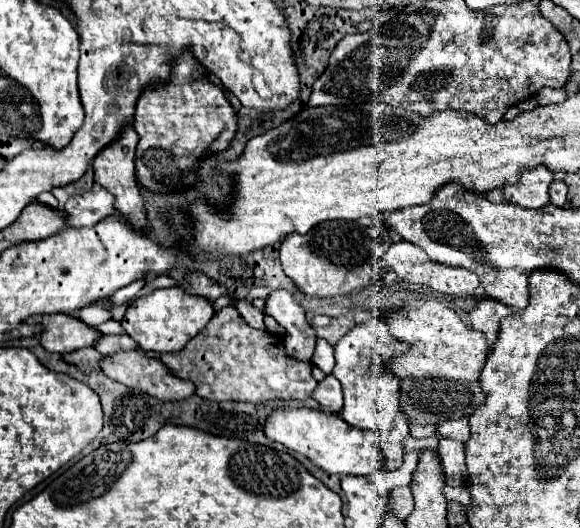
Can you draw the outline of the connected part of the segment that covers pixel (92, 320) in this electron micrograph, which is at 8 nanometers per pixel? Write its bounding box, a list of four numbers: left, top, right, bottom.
[72,304,112,326]

